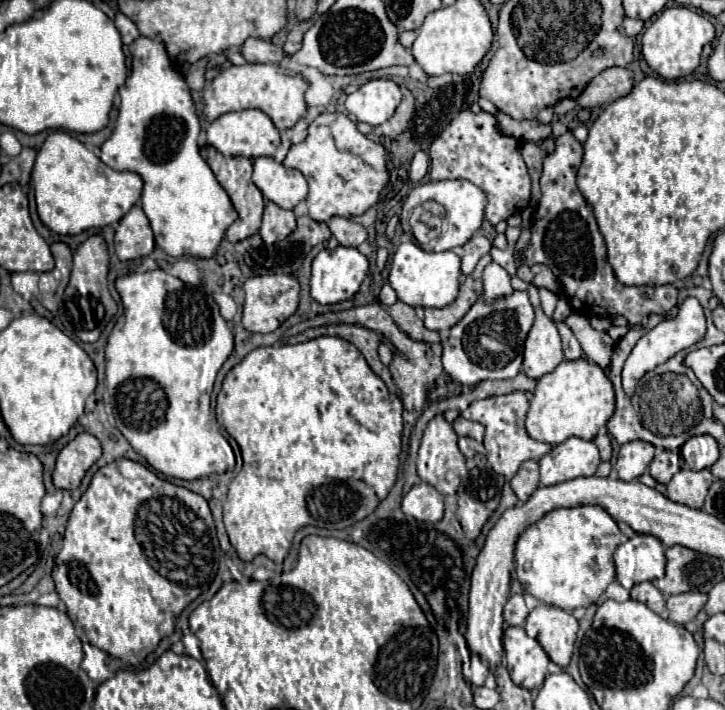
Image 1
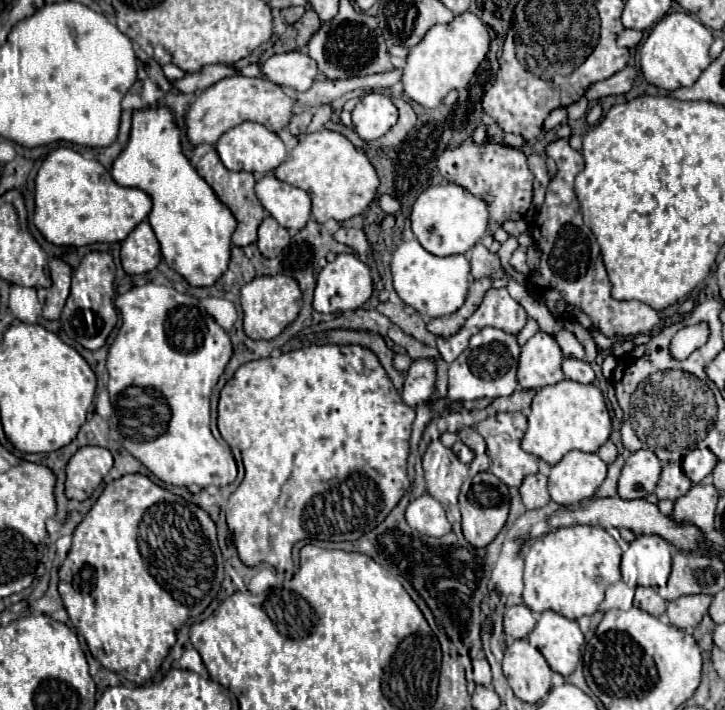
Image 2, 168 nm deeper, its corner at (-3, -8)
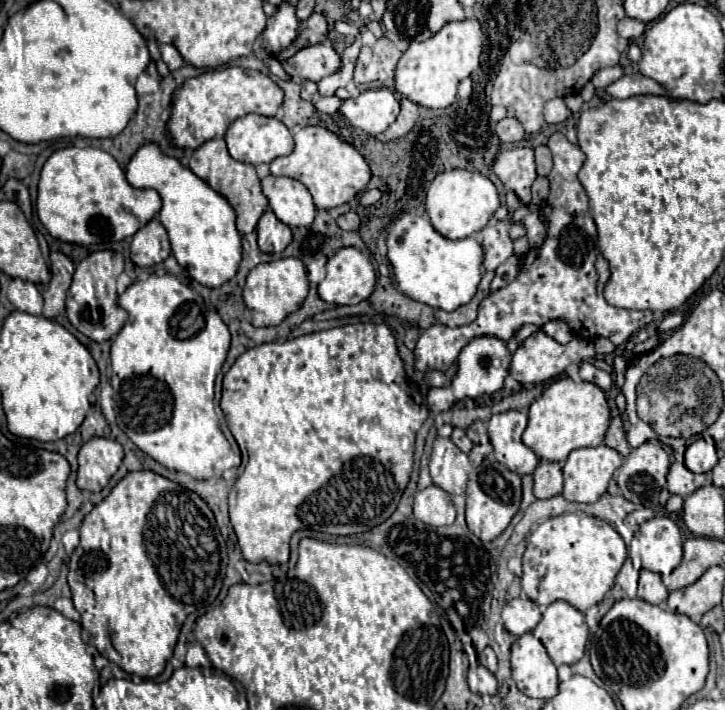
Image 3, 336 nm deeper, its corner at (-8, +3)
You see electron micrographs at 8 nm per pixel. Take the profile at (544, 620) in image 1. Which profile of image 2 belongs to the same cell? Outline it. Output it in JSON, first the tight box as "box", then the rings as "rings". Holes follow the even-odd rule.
{"box":[528,611,584,677],"rings":[[[544,611],[528,635],[528,641],[544,655],[552,671],[564,677],[580,663],[584,635],[576,621],[570,621],[560,613]]]}

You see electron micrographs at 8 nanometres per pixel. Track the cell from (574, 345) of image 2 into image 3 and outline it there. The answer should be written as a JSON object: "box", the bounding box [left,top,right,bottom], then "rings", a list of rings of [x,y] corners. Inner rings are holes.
{"box":[541,320,573,344],"rings":[[[553,320],[553,322],[547,322],[545,326],[541,326],[541,330],[543,330],[547,336],[555,338],[557,342],[561,342],[561,344],[567,344],[567,342],[573,338],[573,334],[571,334],[569,326],[567,326],[565,322],[561,322],[561,320]]]}

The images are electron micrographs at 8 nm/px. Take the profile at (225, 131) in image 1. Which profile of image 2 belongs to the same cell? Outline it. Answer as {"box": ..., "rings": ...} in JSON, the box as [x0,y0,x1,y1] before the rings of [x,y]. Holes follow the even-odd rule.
{"box":[216,123,286,173],"rings":[[[242,123],[230,131],[226,131],[218,143],[216,143],[216,151],[222,159],[222,163],[230,169],[230,171],[258,171],[258,173],[268,173],[274,171],[284,159],[286,159],[286,147],[282,143],[282,139],[268,131],[264,125],[260,123]]]}

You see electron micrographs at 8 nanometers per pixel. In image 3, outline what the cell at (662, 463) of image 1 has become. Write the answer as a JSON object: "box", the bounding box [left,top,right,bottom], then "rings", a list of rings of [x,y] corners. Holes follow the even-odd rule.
{"box":[667,453,707,498],"rings":[[[675,453],[674,461],[669,468],[669,476],[667,476],[667,490],[671,494],[685,498],[691,492],[695,492],[697,488],[701,488],[703,484],[707,484],[707,476],[687,470],[687,466],[684,464],[684,456]]]}

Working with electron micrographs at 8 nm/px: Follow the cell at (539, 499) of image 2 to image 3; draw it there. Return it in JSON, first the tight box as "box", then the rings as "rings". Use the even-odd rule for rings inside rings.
{"box":[533,460,563,498],"rings":[[[541,460],[533,472],[533,480],[535,480],[533,492],[537,498],[551,498],[563,492],[563,472],[557,462]]]}

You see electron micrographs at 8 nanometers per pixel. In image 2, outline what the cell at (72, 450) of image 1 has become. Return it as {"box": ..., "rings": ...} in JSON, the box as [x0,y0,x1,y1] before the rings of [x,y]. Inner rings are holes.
{"box":[66,447,112,501],"rings":[[[80,447],[66,465],[66,497],[84,501],[100,485],[112,467],[112,455],[104,447]]]}

